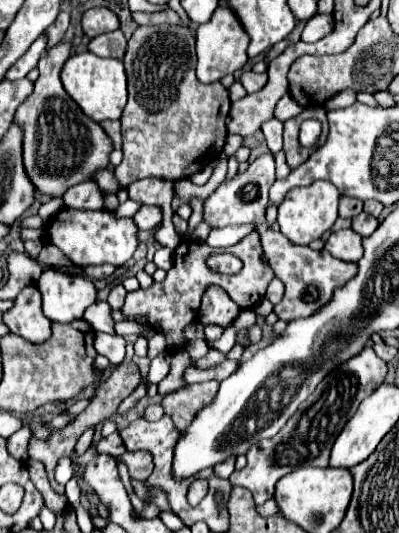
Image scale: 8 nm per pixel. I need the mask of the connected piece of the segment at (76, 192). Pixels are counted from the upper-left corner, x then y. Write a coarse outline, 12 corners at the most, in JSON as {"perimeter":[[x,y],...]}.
{"perimeter":[[94,181],[72,185],[64,207],[102,209],[104,193]]}

